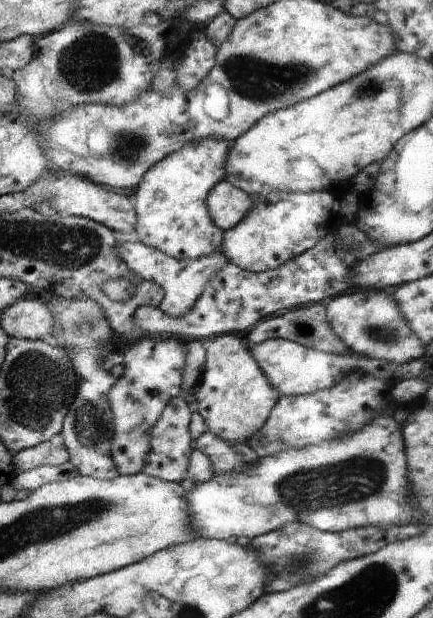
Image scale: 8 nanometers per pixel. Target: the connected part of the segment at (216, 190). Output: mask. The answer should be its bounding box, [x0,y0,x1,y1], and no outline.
[205,179,252,231]

